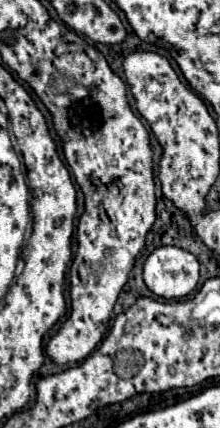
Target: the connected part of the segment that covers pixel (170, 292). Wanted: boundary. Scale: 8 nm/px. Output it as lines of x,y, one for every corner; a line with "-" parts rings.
157,247
145,261
143,279
161,299
187,297
199,283
199,261
179,247

